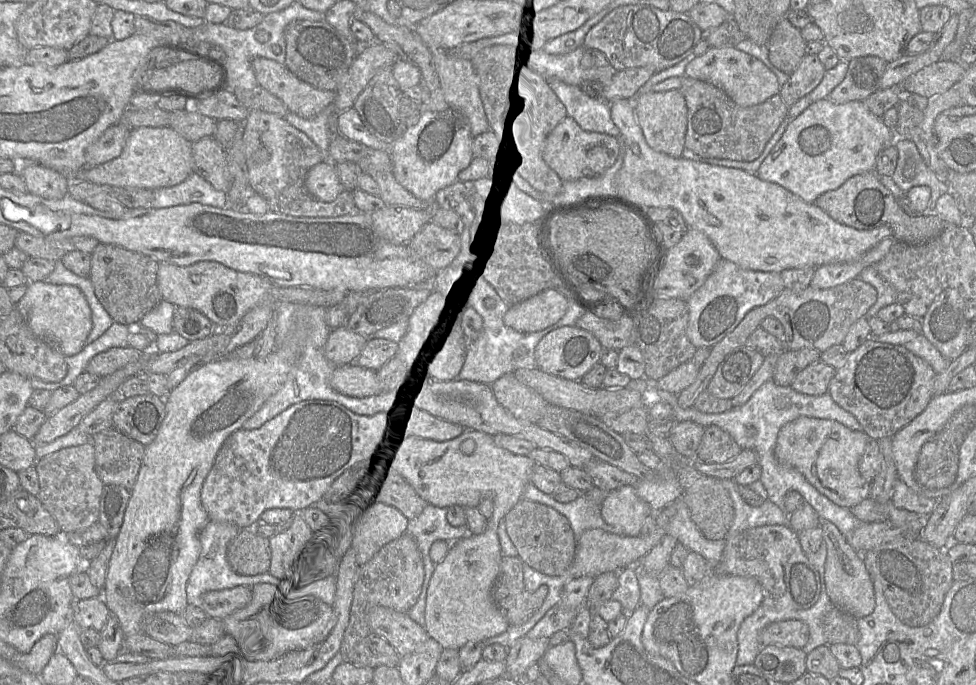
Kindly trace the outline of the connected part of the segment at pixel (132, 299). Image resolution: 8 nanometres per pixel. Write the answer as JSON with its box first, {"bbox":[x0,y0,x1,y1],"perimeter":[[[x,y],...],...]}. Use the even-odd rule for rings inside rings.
{"bbox":[89,243,163,327],"perimeter":[[[99,243],[91,253],[89,279],[96,297],[114,322],[128,327],[139,326],[140,320],[163,299],[157,283],[159,262],[125,248]]]}

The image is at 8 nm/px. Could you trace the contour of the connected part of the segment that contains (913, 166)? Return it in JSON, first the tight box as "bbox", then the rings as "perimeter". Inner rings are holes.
{"bbox":[879,138,951,214],"perimeter":[[[897,138],[894,145],[898,150],[896,170],[892,177],[879,176],[881,183],[897,200],[915,186],[930,187],[930,203],[924,214],[935,214],[937,200],[951,191],[949,185],[928,167],[913,141]]]}

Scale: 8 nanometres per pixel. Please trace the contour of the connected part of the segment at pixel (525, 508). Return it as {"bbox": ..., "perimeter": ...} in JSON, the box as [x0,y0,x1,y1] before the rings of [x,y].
{"bbox":[504,499,577,576],"perimeter":[[[521,499],[504,520],[507,533],[524,563],[549,576],[562,575],[569,569],[575,558],[577,541],[565,516],[547,505]]]}

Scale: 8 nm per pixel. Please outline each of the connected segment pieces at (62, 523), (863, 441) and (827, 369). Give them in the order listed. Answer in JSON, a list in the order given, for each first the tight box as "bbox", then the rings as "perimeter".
[{"bbox":[35,442,104,534],"perimeter":[[[91,442],[43,457],[37,461],[35,469],[39,480],[37,497],[55,518],[63,534],[83,532],[98,522],[104,485],[95,471],[95,449]]]},{"bbox":[774,416,870,509],"perimeter":[[[801,416],[780,429],[774,454],[780,464],[798,470],[830,501],[850,509],[870,495],[870,483],[861,476],[858,468],[869,440],[862,430],[850,430],[833,420]]]},{"bbox":[790,360,835,396],"perimeter":[[[819,360],[804,368],[790,387],[799,393],[820,396],[828,392],[828,385],[835,372],[835,368]]]}]

